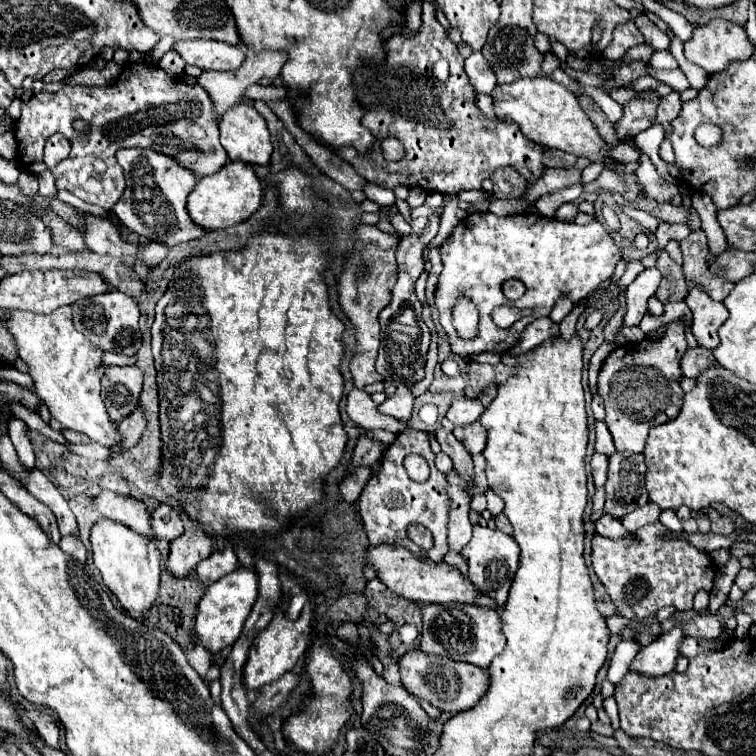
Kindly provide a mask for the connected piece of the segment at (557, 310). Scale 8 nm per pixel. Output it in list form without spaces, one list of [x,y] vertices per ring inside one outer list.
[[[561,298],[561,300],[557,302],[557,306],[553,308],[553,312],[549,314],[549,318],[551,318],[553,322],[561,322],[571,310],[573,310],[573,304],[571,304],[567,298]]]

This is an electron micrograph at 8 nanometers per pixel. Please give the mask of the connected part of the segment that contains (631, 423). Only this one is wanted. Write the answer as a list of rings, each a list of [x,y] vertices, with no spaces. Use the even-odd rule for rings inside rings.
[[[675,320],[669,324],[661,340],[643,340],[615,348],[599,370],[599,396],[605,402],[605,424],[613,436],[617,450],[643,452],[649,428],[665,424],[675,418],[683,404],[683,390],[679,386],[681,356],[687,350],[683,324]]]

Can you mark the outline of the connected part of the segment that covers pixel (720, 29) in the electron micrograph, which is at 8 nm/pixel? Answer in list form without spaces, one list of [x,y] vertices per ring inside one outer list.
[[[719,18],[705,26],[697,26],[693,38],[685,42],[685,58],[701,66],[707,74],[723,72],[733,60],[747,60],[751,52],[753,46],[743,26]]]

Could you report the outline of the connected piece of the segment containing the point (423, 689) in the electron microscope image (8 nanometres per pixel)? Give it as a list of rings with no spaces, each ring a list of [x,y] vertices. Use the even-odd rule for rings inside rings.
[[[421,650],[405,652],[399,658],[399,674],[401,674],[403,686],[411,694],[415,694],[419,698],[425,698],[435,708],[439,708],[443,712],[451,712],[451,714],[473,708],[487,694],[487,688],[491,684],[489,672],[475,666],[475,664],[453,662],[453,660],[443,658],[443,656],[429,656]]]

